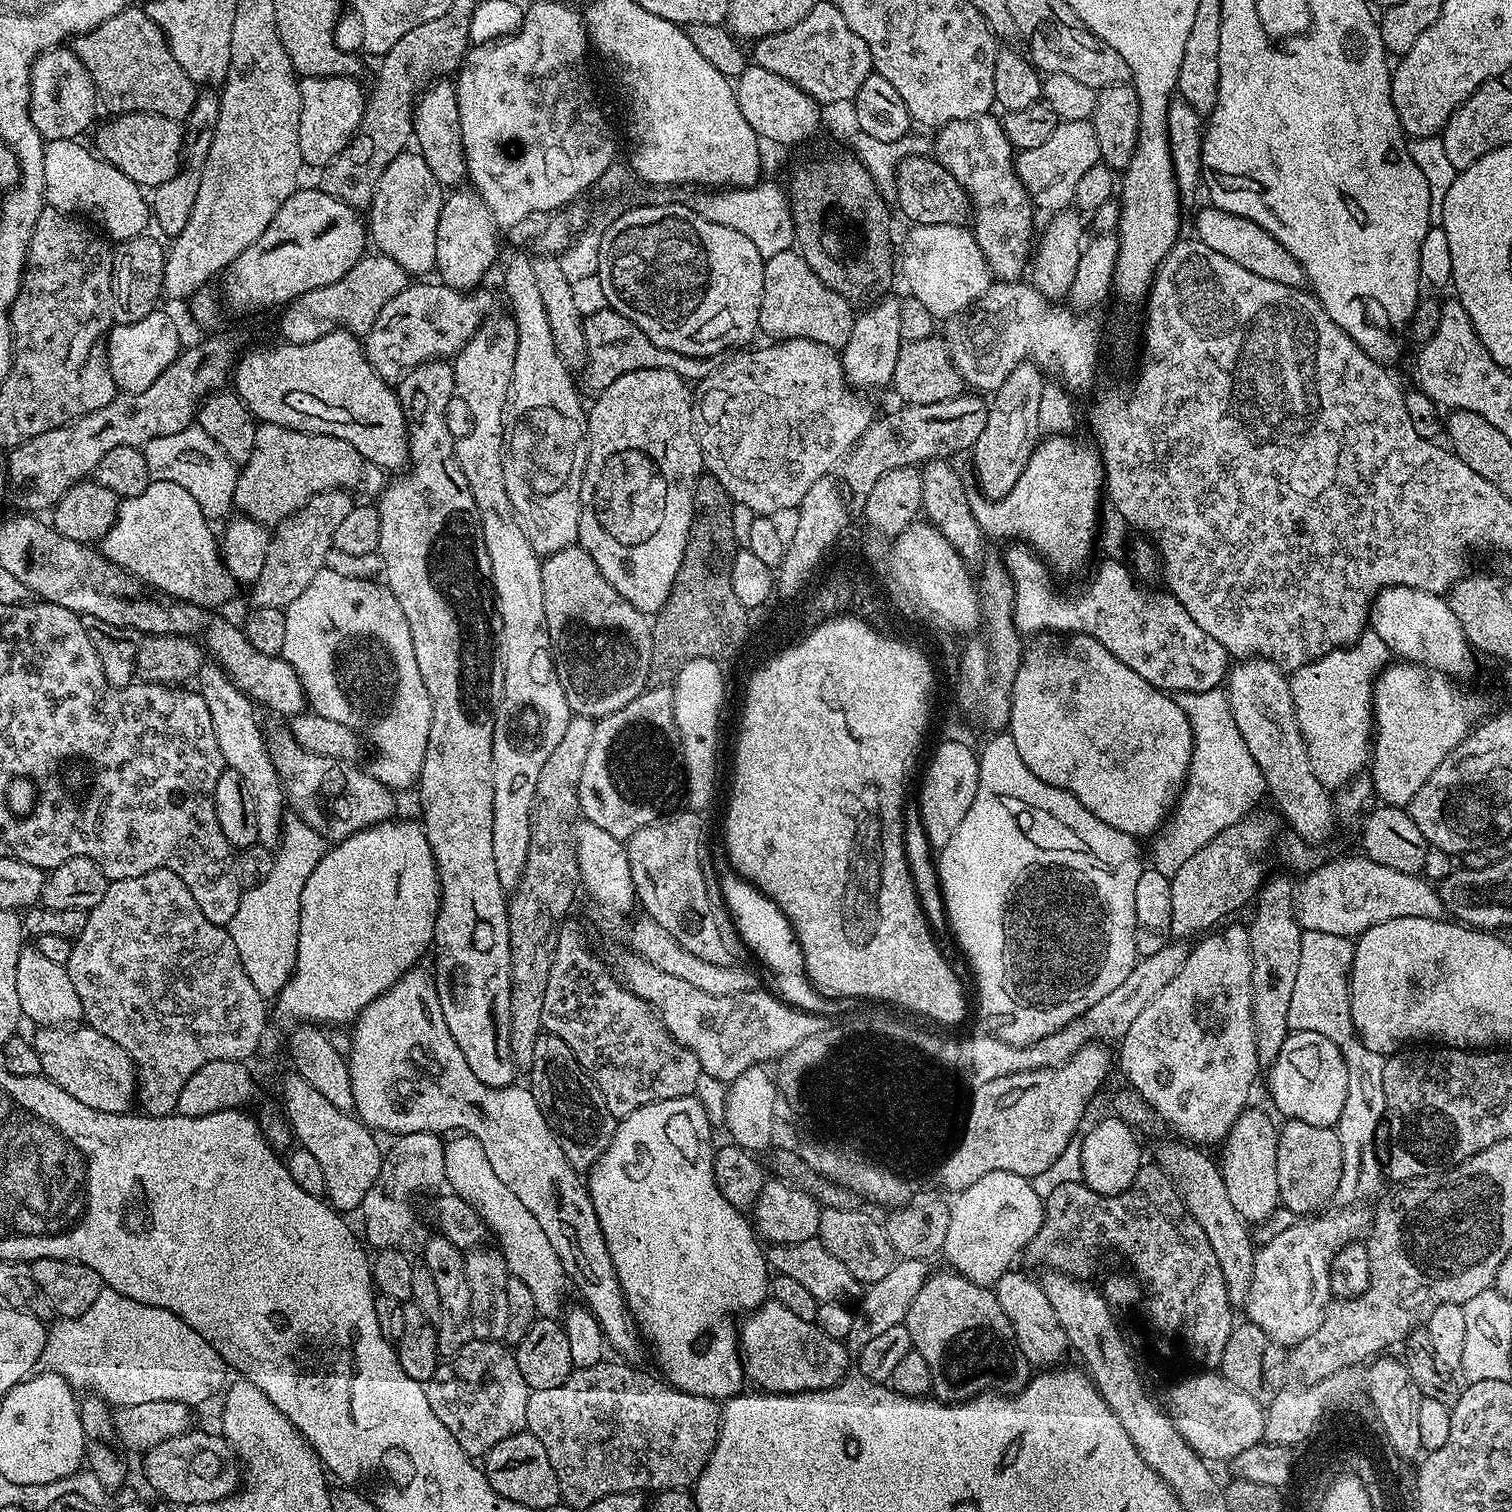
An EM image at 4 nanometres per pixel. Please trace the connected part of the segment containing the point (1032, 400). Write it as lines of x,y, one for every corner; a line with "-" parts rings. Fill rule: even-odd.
1031,362
1019,364
1014,371
1006,374
1006,382
991,393
988,405
988,417
978,442
970,449
972,464
976,467
976,484
988,502
999,502
1014,490
1014,482
1022,476
1030,454
1036,449
1041,435
1038,426
1038,406
1042,399
1042,390
1046,376

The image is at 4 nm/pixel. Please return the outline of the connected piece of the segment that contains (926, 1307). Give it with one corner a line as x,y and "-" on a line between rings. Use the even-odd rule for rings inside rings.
953,1270
945,1271
933,1271
929,1275
903,1320
906,1330
910,1330
914,1351
922,1354
930,1366
931,1395
945,1404
954,1404
985,1394
1015,1394
1022,1391
1032,1379
1034,1368
1028,1363
1026,1354
1022,1354
1014,1326
1010,1326
1010,1318
1006,1318
1002,1306
998,1306
995,1291
991,1287
975,1284

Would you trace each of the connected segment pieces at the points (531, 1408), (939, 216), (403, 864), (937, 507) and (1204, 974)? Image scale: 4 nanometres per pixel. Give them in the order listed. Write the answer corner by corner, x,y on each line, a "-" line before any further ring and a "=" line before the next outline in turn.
597,1362
588,1364
584,1368
577,1368
568,1375
566,1382
562,1382
562,1386
554,1386
554,1390
529,1391
528,1394
528,1401
526,1402
527,1431
531,1432
534,1438
538,1438
538,1442
542,1442
542,1447
545,1448
547,1456
550,1457
550,1466
554,1466
554,1474
558,1478
561,1501
567,1504
569,1509
587,1510
594,1502
598,1502
610,1494
622,1494
623,1492
655,1494
671,1488
691,1489
702,1474
702,1470
716,1445
716,1439
720,1433
721,1405
705,1396
692,1396
680,1388
673,1388
659,1375
656,1375
657,1377
651,1376
650,1373
643,1372
640,1368
631,1368
628,1364
606,1363
=
931,155
908,156
896,167
894,193
900,212
912,224
964,224
970,216
964,187
=
396,818
383,820
381,824
375,824
350,838
333,843
325,851
318,866
314,866
314,874
310,874
310,878
306,878
306,886
302,886
302,898
300,899
296,971
292,973
286,986
282,986
280,993
274,997
275,1004
277,1003
276,1012
282,1019
296,1020
292,1022
299,1022
304,1026
351,1025
363,1008
370,1006
370,1002
374,1002
374,998
378,998
383,992
390,990
390,986
394,986
394,982
398,982
398,978
402,978
402,974
417,967
421,963
420,955
427,948
429,951
433,947
432,935
436,925
436,915
440,909
440,879
436,873
434,854
430,850
430,842
426,838
424,829
419,823
411,824
408,820
398,820
=
937,458
927,461
920,468
922,512
927,523
935,526
966,562
973,562
972,560
979,558
980,551
984,548
986,532
978,516
976,520
975,514
972,513
972,504
968,501
968,492
964,489
963,478
948,464
951,463
947,459
=
1229,923
1229,928
1221,927
1219,930
1212,930
1203,937
1204,940
1197,948
1193,947
1189,951
1186,958
1186,966
1182,966
1182,970
1178,970
1178,974
1174,978
1174,982
1170,982
1170,986
1166,986
1166,990
1162,990
1162,994
1158,994
1158,998
1154,998
1154,1002
1150,1002
1150,1006
1146,1006
1146,1010
1142,1010
1142,1014
1138,1014
1138,1018
1134,1018
1130,1030
1126,1030
1126,1034
1119,1041
1120,1058
1118,1054
1118,1064
1124,1067
1124,1072
1128,1075
1131,1087
1139,1094
1143,1100
1152,1108
1153,1113
1157,1117
1160,1116
1168,1124
1173,1124
1179,1135
1183,1137
1187,1143
1196,1146
1201,1142
1199,1140
1216,1140
1223,1141
1232,1129
1232,1123
1238,1119
1244,1109
1249,1107
1250,1100
1248,1095
1252,1092
1252,1083
1256,1080
1256,1071
1259,1071
1258,1056
1256,1047
1254,1046
1254,1022
1252,1021
1252,955
1250,954
1250,946
1248,945
1247,927

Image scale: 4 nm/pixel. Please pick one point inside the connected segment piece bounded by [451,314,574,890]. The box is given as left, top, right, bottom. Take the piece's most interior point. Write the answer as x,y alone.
533,713

